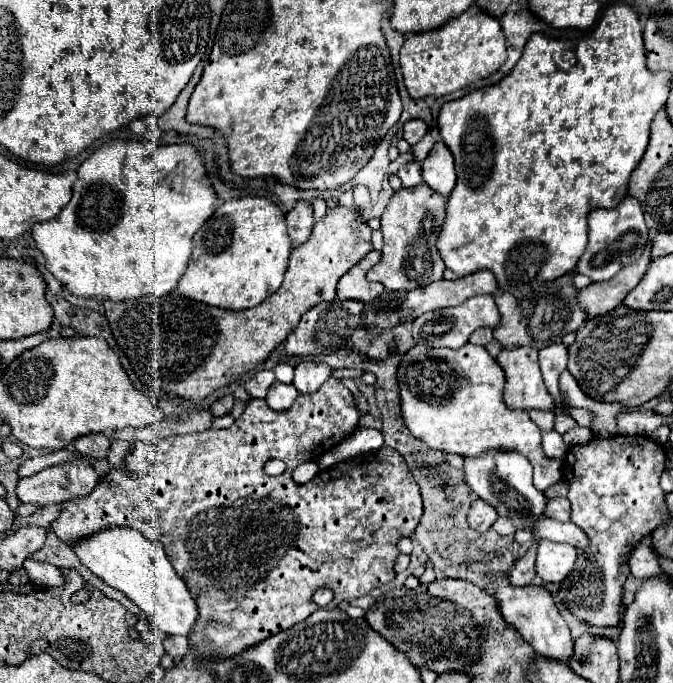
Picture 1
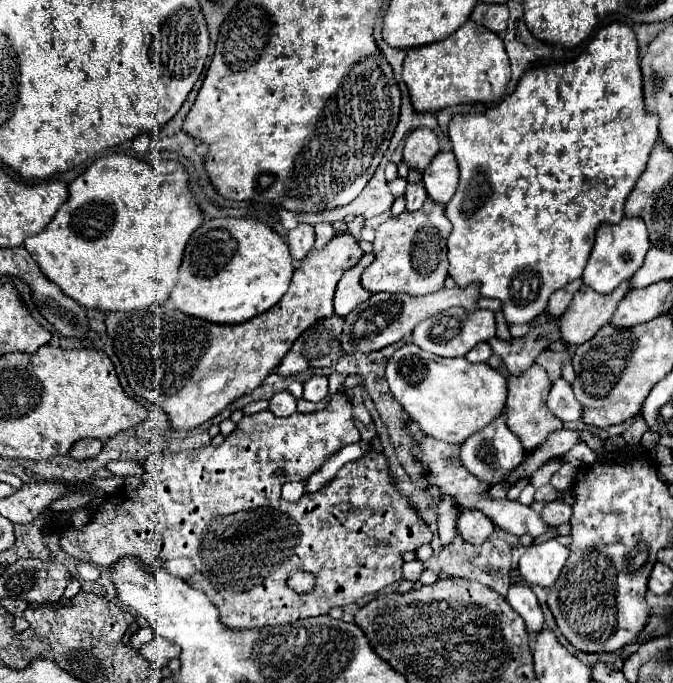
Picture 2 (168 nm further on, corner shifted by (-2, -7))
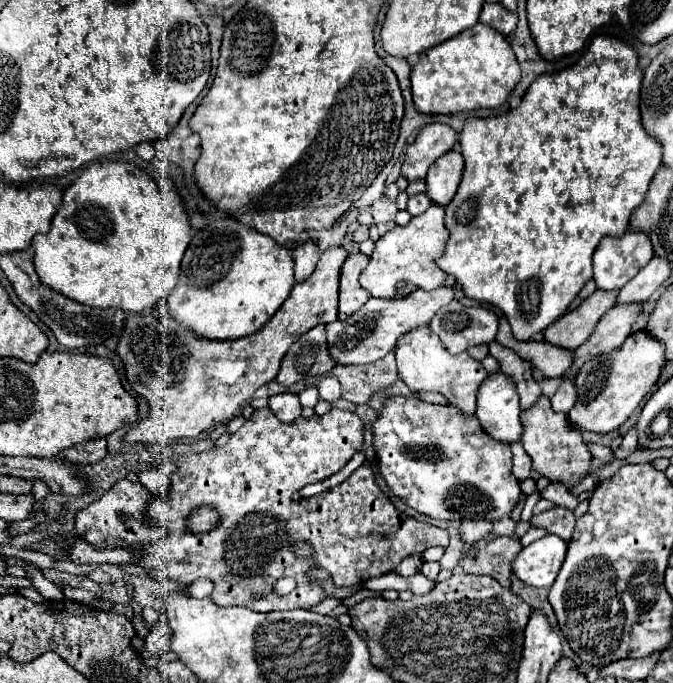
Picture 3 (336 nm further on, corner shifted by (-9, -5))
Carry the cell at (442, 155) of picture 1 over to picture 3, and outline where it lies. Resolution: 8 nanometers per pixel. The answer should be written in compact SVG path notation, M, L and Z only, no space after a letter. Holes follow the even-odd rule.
M455 149L445 153L431 165L425 181L427 181L427 195L431 197L433 203L445 207L453 199L463 177L463 169L465 169L463 155Z

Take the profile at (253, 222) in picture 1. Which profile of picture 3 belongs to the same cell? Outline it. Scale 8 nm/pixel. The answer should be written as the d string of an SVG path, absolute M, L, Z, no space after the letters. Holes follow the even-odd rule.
M213 219L209 225L195 231L181 263L179 285L165 303L167 313L173 319L205 339L239 339L259 331L283 305L293 285L293 257L287 247L279 245L269 235L257 233L253 227L239 223L237 219Z

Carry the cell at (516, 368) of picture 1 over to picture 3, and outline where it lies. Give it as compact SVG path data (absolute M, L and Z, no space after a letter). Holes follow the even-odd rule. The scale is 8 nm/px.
M541 395L533 407L521 411L521 421L525 427L523 447L531 455L535 471L539 471L543 477L551 481L563 481L567 487L571 487L587 473L591 455L581 439L581 433L571 427L565 413L555 413L551 409L549 397Z

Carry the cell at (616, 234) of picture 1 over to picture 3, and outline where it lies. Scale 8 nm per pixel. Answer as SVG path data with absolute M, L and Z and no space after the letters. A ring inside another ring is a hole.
M643 231L603 237L593 253L593 279L599 289L621 289L653 259L653 245Z

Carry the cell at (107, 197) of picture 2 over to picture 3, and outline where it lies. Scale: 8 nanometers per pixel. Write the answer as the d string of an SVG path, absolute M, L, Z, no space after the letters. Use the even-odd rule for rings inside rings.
M99 161L99 163L93 163L89 165L81 177L77 177L73 181L71 187L65 189L65 195L63 195L63 205L61 209L55 213L53 221L51 221L51 229L49 233L43 233L43 235L35 235L33 237L33 251L35 251L35 269L37 269L37 275L39 279L49 285L51 289L63 293L65 297L71 297L73 301L79 301L83 305L89 305L89 307L101 307L101 309L107 309L107 307L115 307L115 309L121 309L125 313L139 313L147 307L153 307L157 301L165 299L177 285L179 281L179 267L181 267L181 259L183 259L183 253L191 241L191 225L189 225L189 213L177 193L173 180L169 175L159 175L162 177L162 187L155 182L155 180L143 169L139 169L137 165L133 163L125 163L125 161Z

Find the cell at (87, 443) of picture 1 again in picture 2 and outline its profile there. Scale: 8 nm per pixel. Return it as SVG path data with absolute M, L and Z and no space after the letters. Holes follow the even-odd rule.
M82 439L70 449L68 455L76 461L86 461L86 459L94 459L100 451L102 451L102 443L98 439Z

